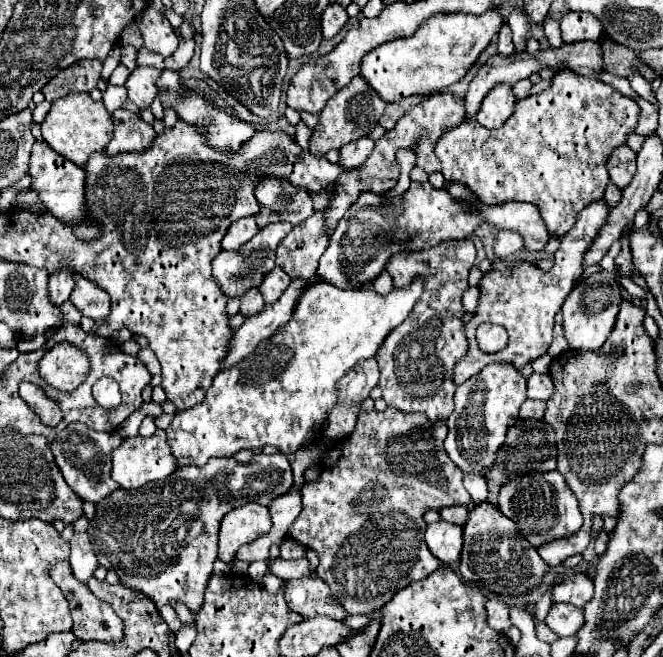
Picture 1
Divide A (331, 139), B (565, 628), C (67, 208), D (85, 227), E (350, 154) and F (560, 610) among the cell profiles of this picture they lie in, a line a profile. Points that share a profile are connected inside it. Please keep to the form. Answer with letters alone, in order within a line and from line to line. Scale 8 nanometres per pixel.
A
B F
C D
E

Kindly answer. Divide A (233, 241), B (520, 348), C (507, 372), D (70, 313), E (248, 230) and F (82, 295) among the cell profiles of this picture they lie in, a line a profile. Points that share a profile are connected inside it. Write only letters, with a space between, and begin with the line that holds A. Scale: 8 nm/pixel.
A E
B
C
D
F

